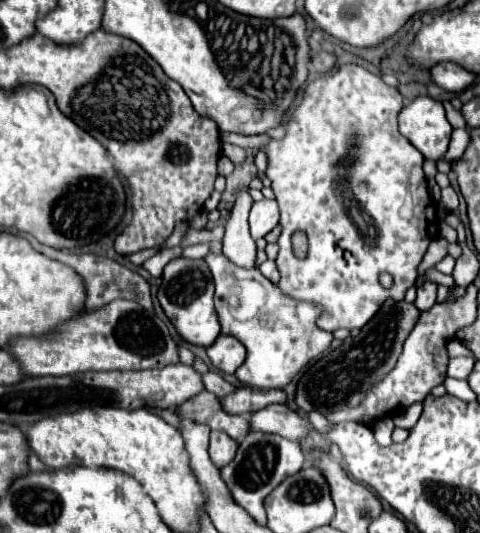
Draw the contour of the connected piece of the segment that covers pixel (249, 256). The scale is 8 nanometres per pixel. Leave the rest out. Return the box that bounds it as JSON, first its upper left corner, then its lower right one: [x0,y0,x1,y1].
[223,189,257,269]

